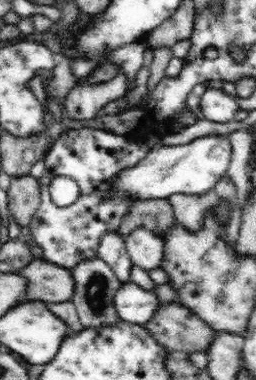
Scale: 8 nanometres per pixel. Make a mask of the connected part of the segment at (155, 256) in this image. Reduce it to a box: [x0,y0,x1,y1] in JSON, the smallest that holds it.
[125,228,163,273]

